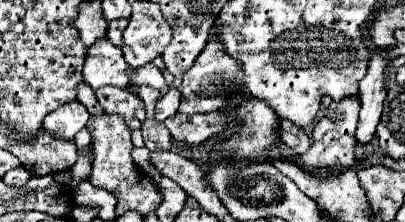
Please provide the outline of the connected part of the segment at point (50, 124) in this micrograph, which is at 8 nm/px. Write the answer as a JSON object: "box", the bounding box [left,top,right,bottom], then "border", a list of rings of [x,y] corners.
{"box":[43,100,89,138],"border":[[[79,100],[67,102],[59,106],[55,112],[47,114],[43,120],[43,128],[57,138],[73,138],[81,128],[89,122],[89,112]]]}

